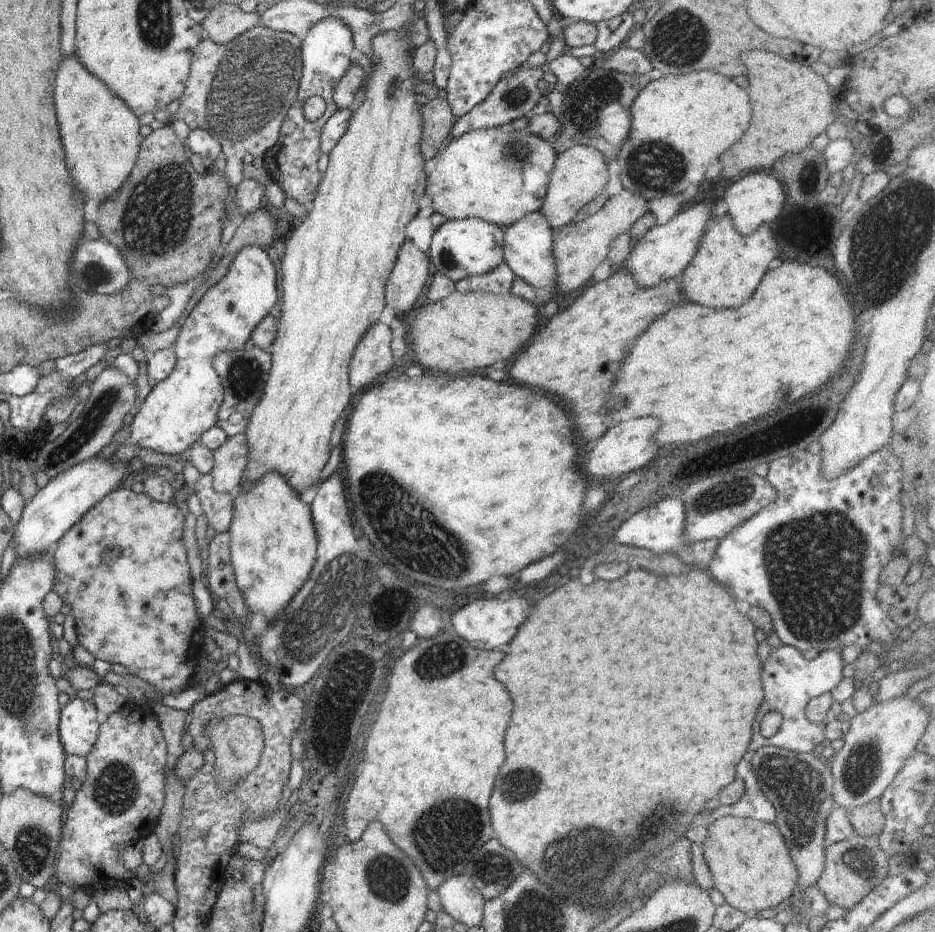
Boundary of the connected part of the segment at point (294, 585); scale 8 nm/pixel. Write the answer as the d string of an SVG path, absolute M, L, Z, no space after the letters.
M266 472L254 486L232 492L230 556L235 580L246 607L262 612L266 622L278 618L308 580L316 561L317 538L311 510L278 472Z

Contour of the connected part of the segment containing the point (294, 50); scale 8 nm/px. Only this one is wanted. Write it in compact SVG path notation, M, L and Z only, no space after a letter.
M258 26L224 45L203 39L193 50L187 84L174 118L185 122L191 130L206 130L220 144L227 161L224 176L232 187L242 183L242 158L246 154L264 155L278 143L286 114L297 100L302 66L300 48L302 42L296 36Z

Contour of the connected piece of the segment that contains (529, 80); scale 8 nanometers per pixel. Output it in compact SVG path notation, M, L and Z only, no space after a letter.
M523 68L518 70L510 77L502 78L488 98L481 104L478 104L473 110L466 112L464 116L460 116L452 129L450 130L449 139L458 138L460 134L466 134L470 130L478 130L478 128L493 128L512 123L513 120L524 117L539 102L545 88L556 83L557 79L550 70L545 72L542 68Z

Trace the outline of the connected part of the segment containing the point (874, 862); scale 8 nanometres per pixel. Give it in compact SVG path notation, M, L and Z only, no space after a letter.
M856 835L849 840L827 845L825 868L817 886L830 905L850 911L860 904L874 888L880 886L892 872L893 860L880 850L877 838L864 838Z

